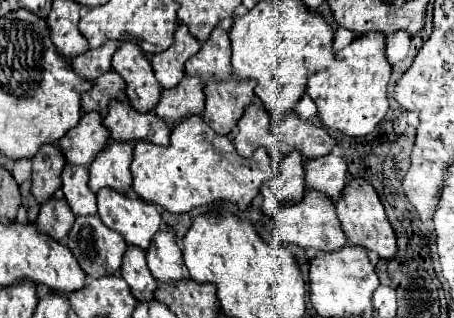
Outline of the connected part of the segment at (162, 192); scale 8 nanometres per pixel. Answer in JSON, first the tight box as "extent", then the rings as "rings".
{"extent":[132,117,274,213],"rings":[[[186,117],[170,135],[168,147],[146,141],[134,145],[132,189],[152,205],[160,205],[170,213],[188,213],[194,207],[214,201],[230,201],[246,209],[258,195],[260,185],[274,173],[272,159],[266,149],[256,149],[250,159],[242,159],[234,143],[226,135],[218,135],[202,121],[202,117]]]}

